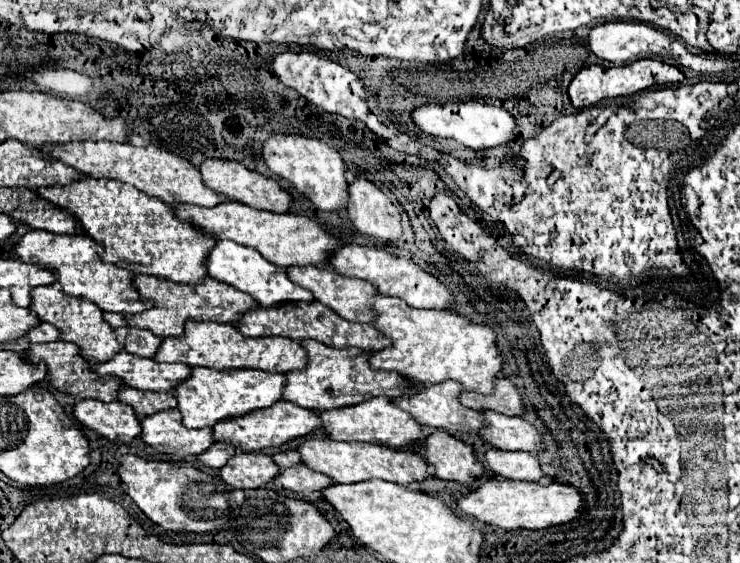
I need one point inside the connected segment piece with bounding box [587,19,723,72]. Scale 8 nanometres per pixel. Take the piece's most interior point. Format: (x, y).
(617, 41)

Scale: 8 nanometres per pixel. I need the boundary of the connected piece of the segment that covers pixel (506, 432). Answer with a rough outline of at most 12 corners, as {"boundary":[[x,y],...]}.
{"boundary":[[483,412],[479,436],[501,450],[543,452],[523,418]]}

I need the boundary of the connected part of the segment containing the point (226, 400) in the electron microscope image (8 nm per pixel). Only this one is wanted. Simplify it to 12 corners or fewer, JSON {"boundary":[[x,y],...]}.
{"boundary":[[193,368],[175,388],[183,424],[217,422],[269,408],[287,378]]}

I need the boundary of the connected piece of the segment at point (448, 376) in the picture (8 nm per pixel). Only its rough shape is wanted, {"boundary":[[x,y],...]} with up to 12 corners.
{"boundary":[[379,296],[373,368],[493,394],[497,334]]}

